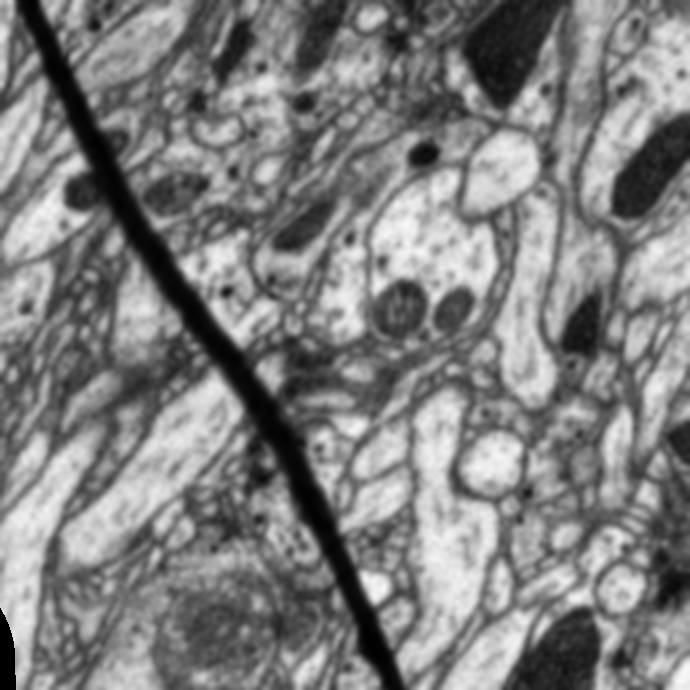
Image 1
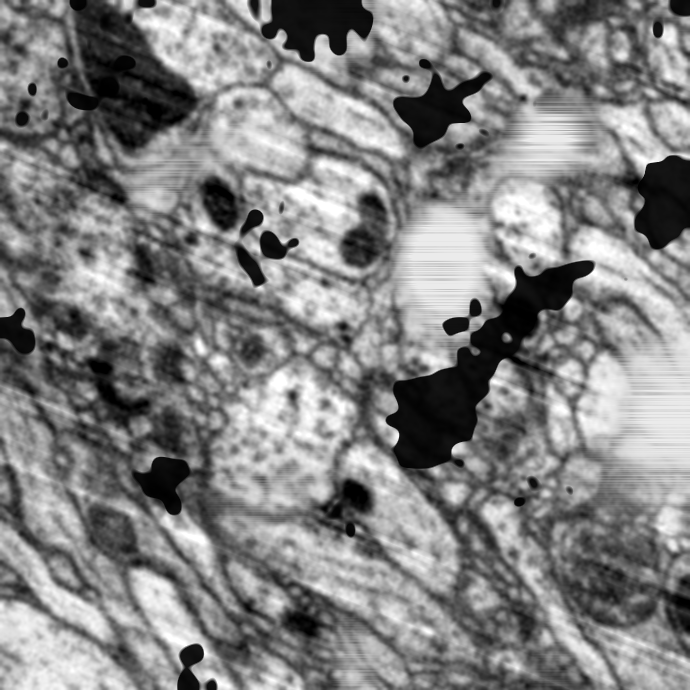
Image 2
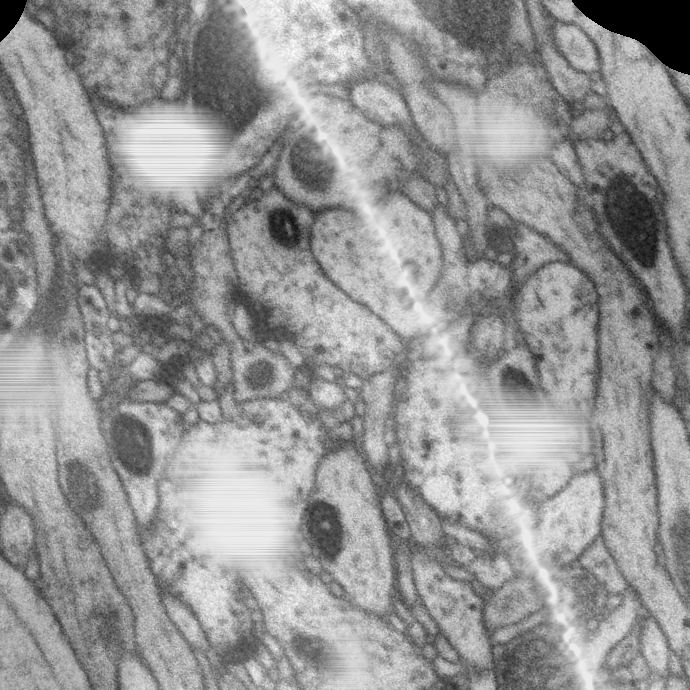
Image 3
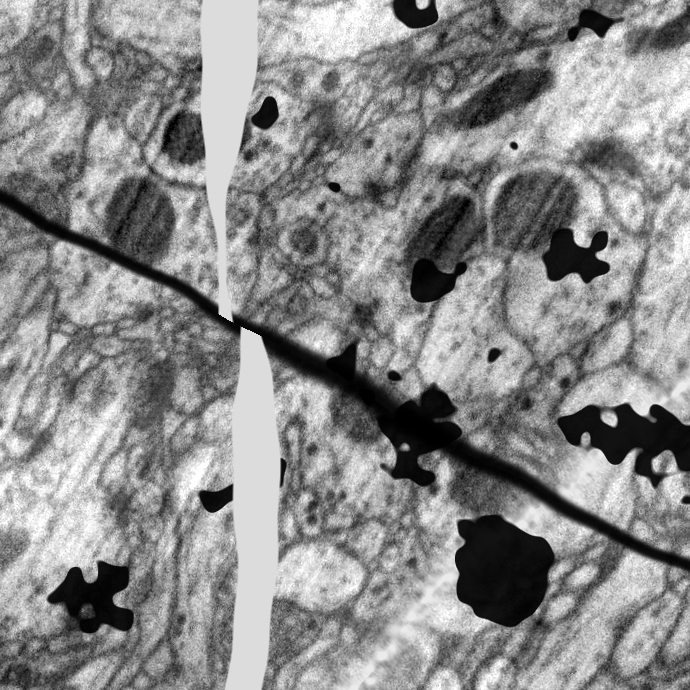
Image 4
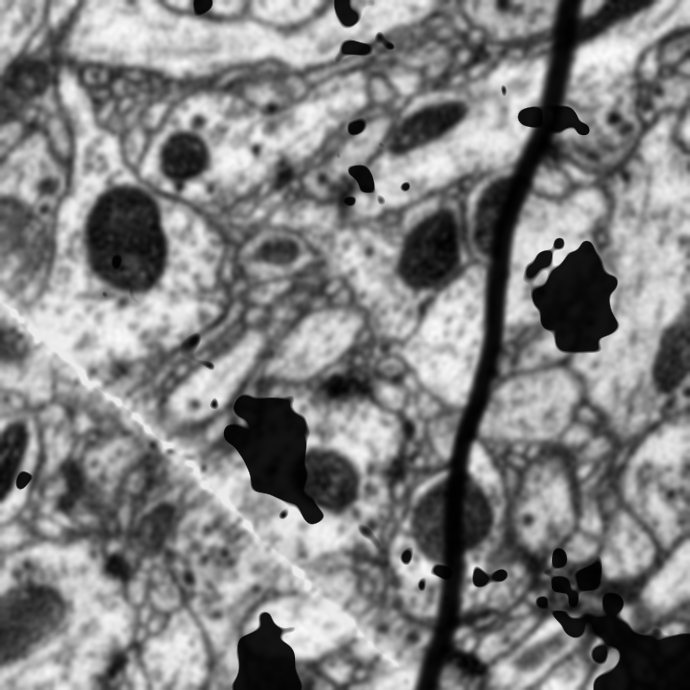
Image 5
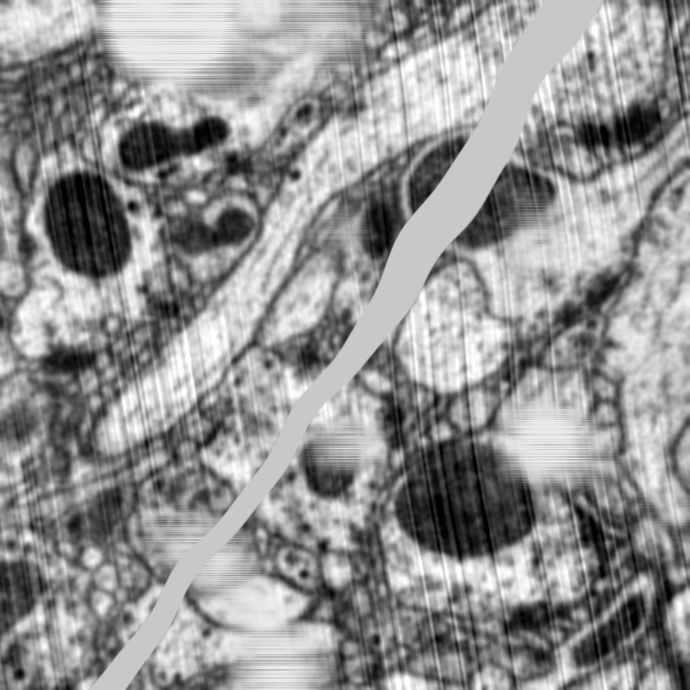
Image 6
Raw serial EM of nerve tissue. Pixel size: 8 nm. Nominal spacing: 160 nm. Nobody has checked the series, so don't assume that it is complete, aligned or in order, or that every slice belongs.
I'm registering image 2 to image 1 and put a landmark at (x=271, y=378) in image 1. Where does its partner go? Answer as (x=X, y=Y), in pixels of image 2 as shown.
(x=375, y=373)

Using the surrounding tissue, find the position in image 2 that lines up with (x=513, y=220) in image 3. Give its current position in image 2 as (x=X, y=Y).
(x=457, y=158)

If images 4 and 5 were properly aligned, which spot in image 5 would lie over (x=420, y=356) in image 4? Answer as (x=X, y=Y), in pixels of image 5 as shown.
(x=416, y=350)

